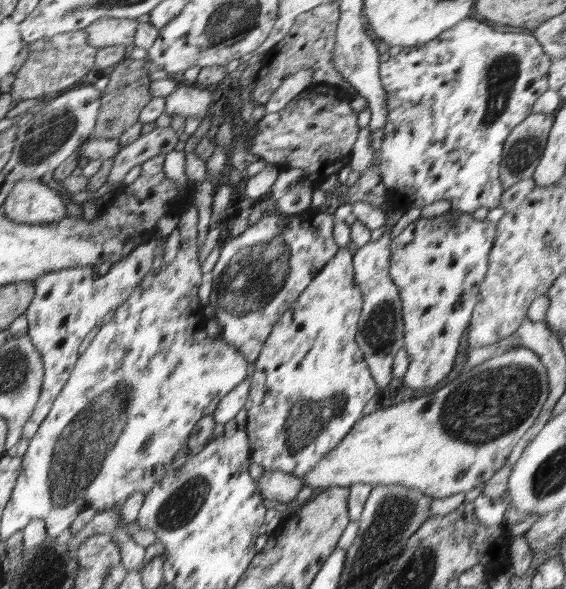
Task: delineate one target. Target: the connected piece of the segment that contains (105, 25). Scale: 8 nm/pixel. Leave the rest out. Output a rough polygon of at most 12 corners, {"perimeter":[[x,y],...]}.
{"perimeter":[[99,19],[84,28],[95,48],[130,45],[138,19]]}

